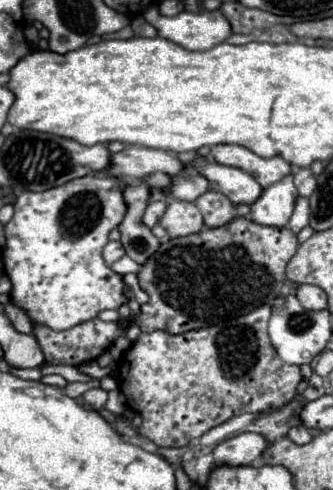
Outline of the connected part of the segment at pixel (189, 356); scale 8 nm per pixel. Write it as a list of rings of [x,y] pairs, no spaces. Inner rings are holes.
[[[264,304],[244,318],[238,318],[236,324],[218,328],[200,328],[184,334],[164,334],[150,332],[140,334],[132,348],[126,352],[122,362],[118,364],[118,386],[126,398],[126,406],[138,412],[140,402],[140,434],[152,440],[160,448],[182,448],[188,446],[190,440],[200,438],[214,426],[240,416],[240,414],[266,414],[270,410],[280,410],[296,396],[296,386],[302,380],[300,366],[292,366],[280,360],[270,338],[266,334],[266,326],[270,320],[270,306]]]

